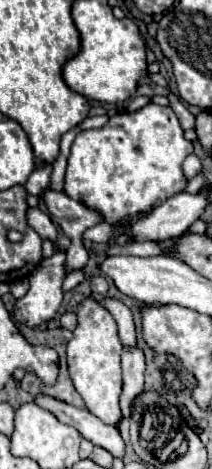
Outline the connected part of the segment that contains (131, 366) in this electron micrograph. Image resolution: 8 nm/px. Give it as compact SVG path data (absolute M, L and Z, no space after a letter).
M139 348L123 350L123 392L121 392L121 414L129 418L133 412L133 402L143 392L143 372L145 372L145 356Z

